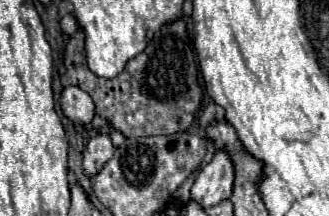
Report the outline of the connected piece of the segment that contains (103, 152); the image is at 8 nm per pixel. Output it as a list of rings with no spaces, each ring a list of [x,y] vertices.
[[[97,134],[89,140],[89,144],[83,150],[83,172],[85,176],[95,176],[101,172],[101,168],[111,160],[115,148],[111,144],[111,138],[107,134]]]

